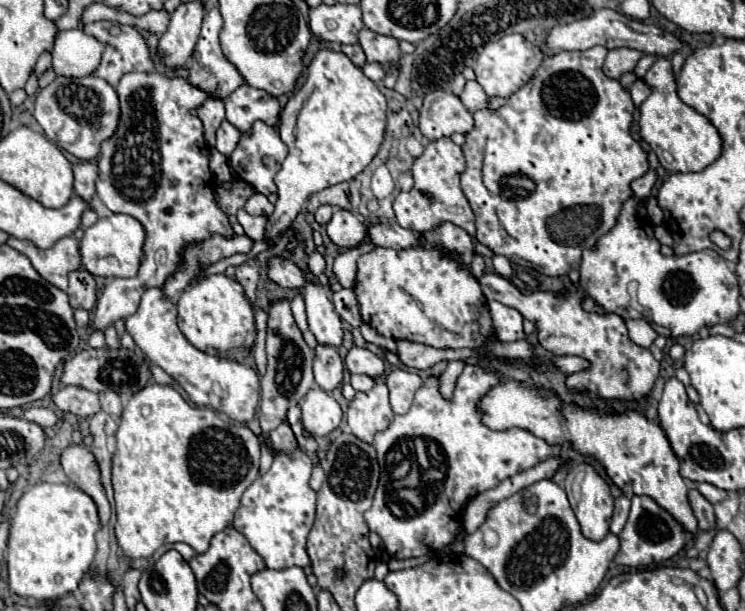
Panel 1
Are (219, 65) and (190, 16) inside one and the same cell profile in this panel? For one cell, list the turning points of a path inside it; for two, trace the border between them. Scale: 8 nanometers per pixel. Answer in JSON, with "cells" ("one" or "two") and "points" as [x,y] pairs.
{"cells":"two","points":[[189,65],[190,58],[192,58],[193,51],[199,40],[202,20],[206,10]]}

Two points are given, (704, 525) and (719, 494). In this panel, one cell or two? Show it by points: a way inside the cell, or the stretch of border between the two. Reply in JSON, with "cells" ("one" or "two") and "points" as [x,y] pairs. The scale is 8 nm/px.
{"cells":"two","points":[[693,484],[694,488],[714,506]]}

